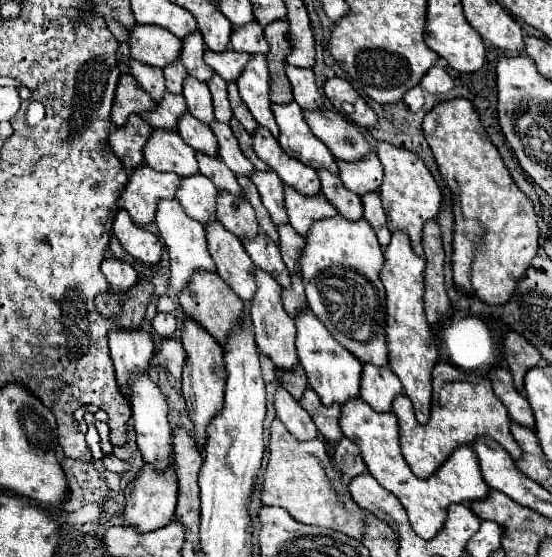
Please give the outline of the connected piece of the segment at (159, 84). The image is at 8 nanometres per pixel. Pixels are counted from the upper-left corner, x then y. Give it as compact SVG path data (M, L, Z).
M133 58L129 62L129 66L131 66L131 74L141 84L141 88L159 104L167 92L163 70L155 70L153 66L143 66L141 62L135 62Z

